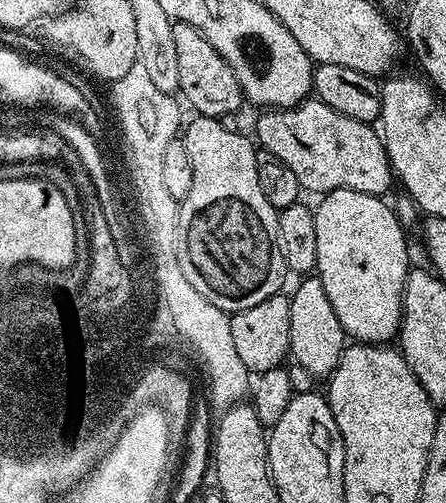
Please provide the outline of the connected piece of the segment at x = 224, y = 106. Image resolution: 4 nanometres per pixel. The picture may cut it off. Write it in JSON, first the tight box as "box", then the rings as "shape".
{"box":[172,22,243,118],"shape":[[[186,22],[173,23],[172,39],[175,40],[176,67],[179,68],[178,91],[180,97],[190,102],[197,109],[198,115],[206,118],[222,118],[225,113],[237,114],[243,106],[243,95],[231,64],[207,44],[207,40],[198,30]]]}

